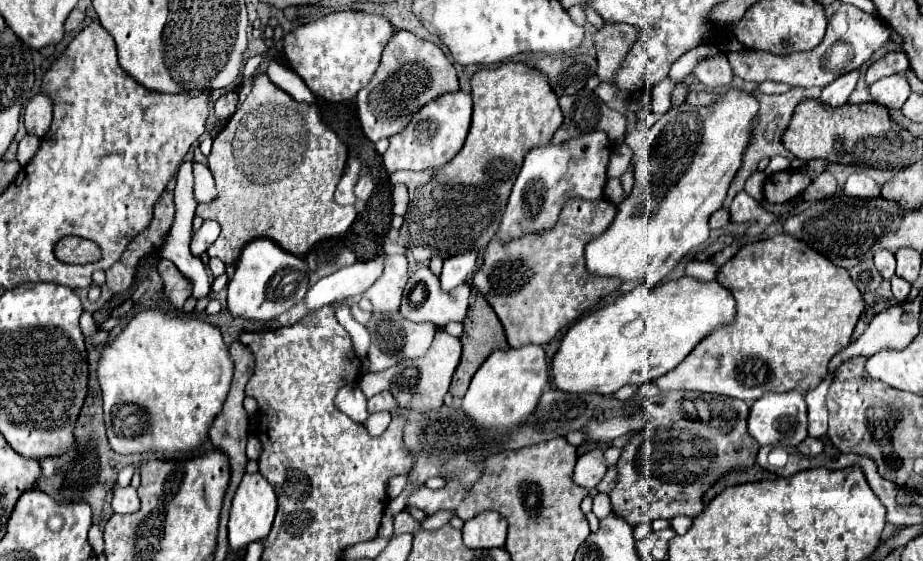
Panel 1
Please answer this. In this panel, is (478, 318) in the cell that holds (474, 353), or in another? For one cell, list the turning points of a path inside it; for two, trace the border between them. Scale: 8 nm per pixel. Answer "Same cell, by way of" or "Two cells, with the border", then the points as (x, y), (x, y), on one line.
Same cell, by way of (479, 336)

